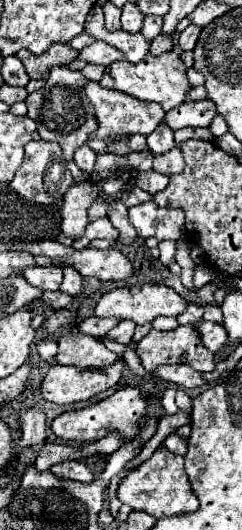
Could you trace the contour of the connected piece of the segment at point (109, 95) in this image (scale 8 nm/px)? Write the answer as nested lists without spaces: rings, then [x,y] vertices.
[[[89,80],[85,84],[85,94],[95,108],[95,118],[97,118],[97,130],[87,138],[87,142],[95,140],[95,138],[111,142],[111,140],[119,140],[119,138],[127,138],[127,136],[135,136],[135,134],[149,136],[161,124],[161,120],[165,116],[165,110],[161,110],[161,106],[157,106],[155,102],[135,100],[129,94],[121,94],[111,88],[103,88],[99,82],[93,82],[93,80]]]

